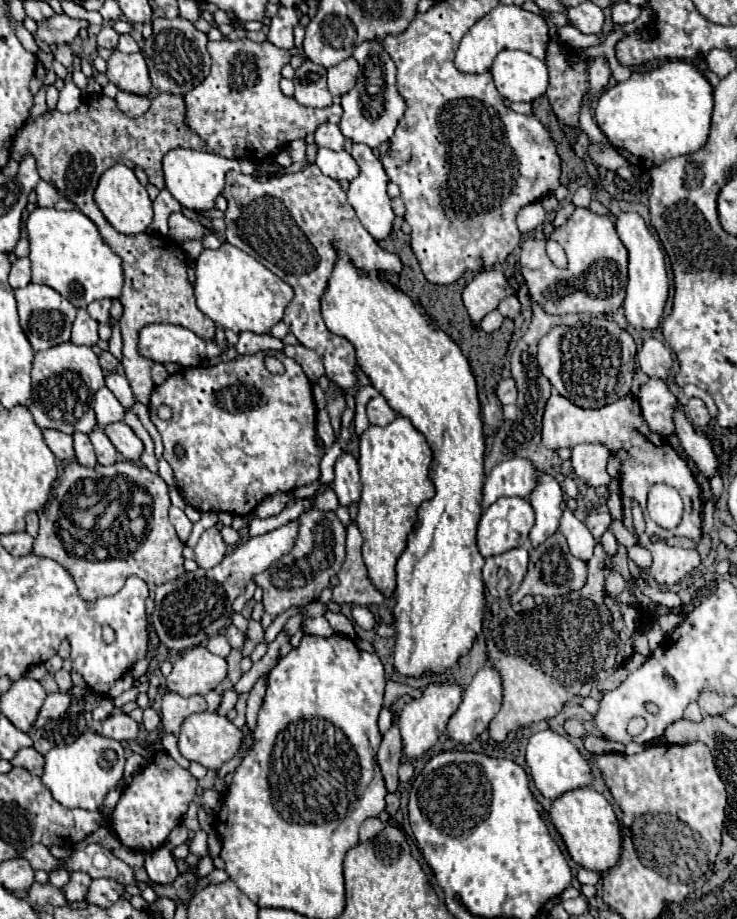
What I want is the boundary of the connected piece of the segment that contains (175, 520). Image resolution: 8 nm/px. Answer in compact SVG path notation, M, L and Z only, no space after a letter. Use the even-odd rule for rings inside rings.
M172 505L172 507L170 507L170 523L174 525L178 539L182 539L182 541L186 543L190 531L192 531L192 523L190 523L190 519L186 517L186 513L184 513L182 509L178 509L178 507Z

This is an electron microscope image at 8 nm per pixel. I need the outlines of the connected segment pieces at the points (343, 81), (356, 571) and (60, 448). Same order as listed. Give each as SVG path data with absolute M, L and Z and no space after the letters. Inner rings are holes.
M354 57L344 59L342 63L328 69L328 91L332 95L344 95L354 87L354 79L358 77L358 61Z
M354 523L348 527L346 561L338 573L338 585L332 587L332 603L356 603L356 605L380 605L386 597L374 587L362 561L362 535Z
M46 429L44 439L46 439L46 445L52 449L52 453L58 459L62 459L62 461L74 459L72 435L66 435L66 433L60 433L60 431L54 431L54 429Z

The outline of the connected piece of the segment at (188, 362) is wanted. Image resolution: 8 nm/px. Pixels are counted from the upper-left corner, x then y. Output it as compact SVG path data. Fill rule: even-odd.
M148 325L140 331L140 353L160 363L196 367L198 359L212 359L224 353L216 339L202 339L180 325Z

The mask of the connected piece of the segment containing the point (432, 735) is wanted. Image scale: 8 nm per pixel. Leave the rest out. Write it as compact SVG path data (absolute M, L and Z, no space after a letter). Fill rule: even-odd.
M432 683L424 689L422 699L410 701L398 715L398 727L402 735L402 751L408 761L422 757L428 749L438 743L438 737L446 731L448 719L458 709L462 701L462 689L456 683Z

